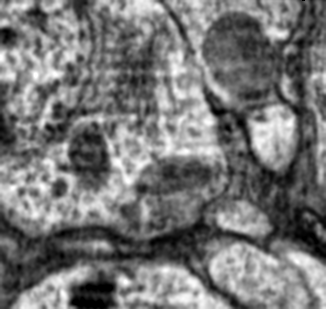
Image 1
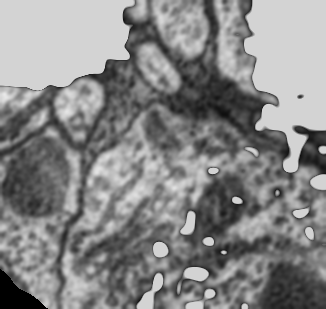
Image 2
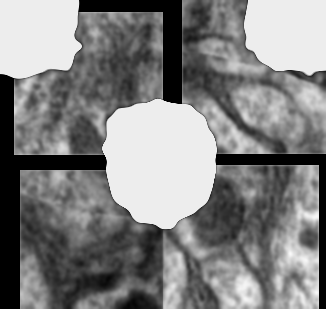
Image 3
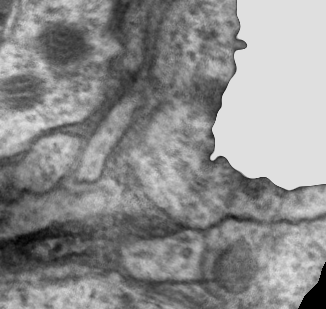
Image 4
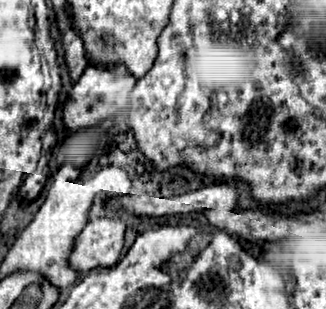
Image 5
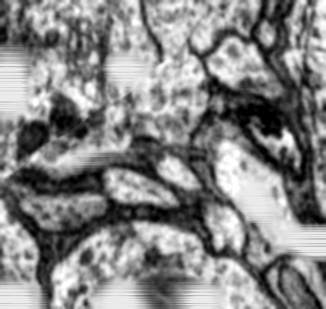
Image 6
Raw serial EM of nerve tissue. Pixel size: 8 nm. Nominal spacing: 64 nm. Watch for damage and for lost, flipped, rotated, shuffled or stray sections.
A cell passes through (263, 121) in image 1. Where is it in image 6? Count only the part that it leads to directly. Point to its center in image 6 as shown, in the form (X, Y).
(235, 61)

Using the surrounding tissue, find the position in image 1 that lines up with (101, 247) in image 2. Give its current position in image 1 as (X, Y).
(147, 48)

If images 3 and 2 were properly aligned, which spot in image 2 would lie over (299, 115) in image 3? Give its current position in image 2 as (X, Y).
(160, 2)

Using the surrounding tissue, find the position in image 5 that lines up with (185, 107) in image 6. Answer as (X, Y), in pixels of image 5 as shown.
(155, 122)

